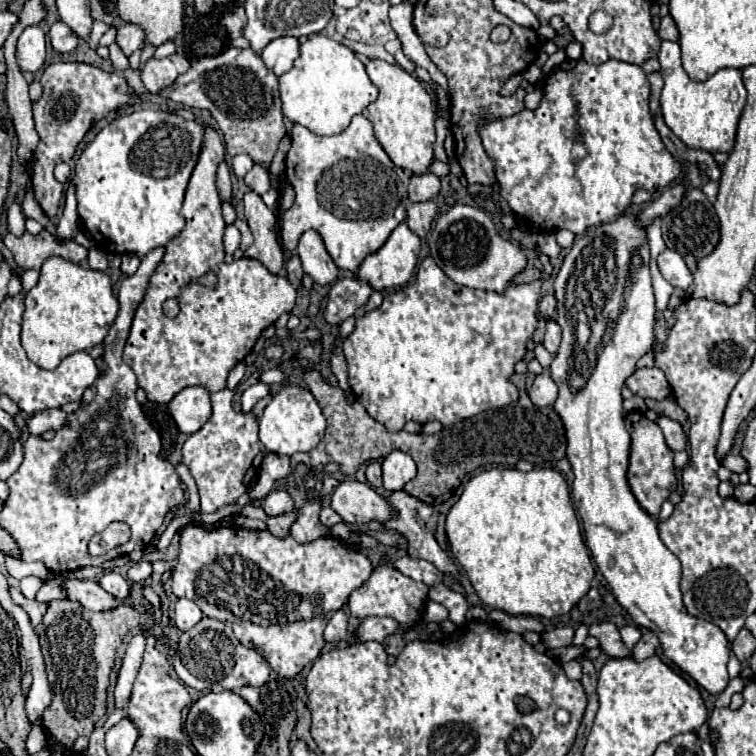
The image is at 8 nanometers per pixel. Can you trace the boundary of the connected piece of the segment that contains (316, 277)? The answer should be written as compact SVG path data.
M317 231L303 233L303 237L299 241L299 247L297 247L297 253L299 253L301 261L303 261L305 273L315 283L327 285L327 283L337 279L339 269L333 263L333 259L329 257L329 253L327 253L327 249L323 245L323 239L319 237Z

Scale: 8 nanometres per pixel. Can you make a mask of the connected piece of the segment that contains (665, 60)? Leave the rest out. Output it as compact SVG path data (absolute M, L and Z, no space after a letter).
M661 41L657 59L661 63L661 77L665 81L661 93L661 113L667 127L689 149L701 149L709 153L729 153L735 145L737 123L745 107L747 91L743 87L740 69L719 69L703 83L691 81L681 65L681 47L673 41Z

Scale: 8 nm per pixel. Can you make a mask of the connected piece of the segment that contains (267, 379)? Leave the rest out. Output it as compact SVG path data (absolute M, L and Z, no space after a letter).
M271 367L271 369L267 369L267 371L263 371L261 375L259 375L259 381L261 383L267 383L267 385L273 385L273 383L283 383L287 377L283 375L283 371L279 371L279 369L275 369L275 367Z

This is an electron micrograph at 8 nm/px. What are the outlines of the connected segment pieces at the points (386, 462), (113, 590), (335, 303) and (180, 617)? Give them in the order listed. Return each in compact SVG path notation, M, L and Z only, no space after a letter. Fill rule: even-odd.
M403 451L389 453L383 459L381 469L383 469L383 487L387 491L401 491L403 485L417 475L415 461Z
M115 571L105 573L105 575L99 579L99 585L101 585L105 591L109 591L111 595L115 595L115 597L127 599L127 595L129 595L129 583L127 583L127 579L125 579L123 575L115 573Z
M343 277L337 279L329 293L329 303L325 309L325 321L329 325L337 325L351 317L361 305L367 303L369 295L373 293L371 285L359 281L357 277Z
M179 599L175 605L175 625L179 631L187 631L201 621L203 613L191 599Z

